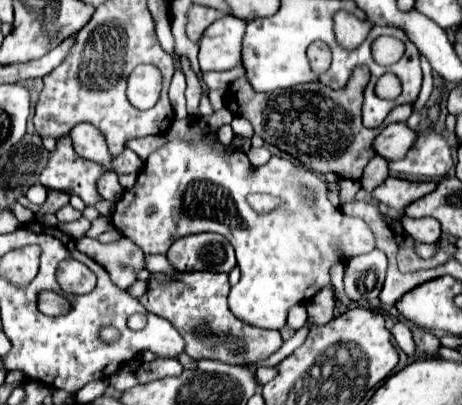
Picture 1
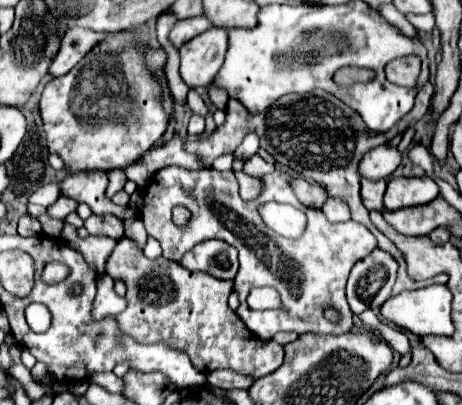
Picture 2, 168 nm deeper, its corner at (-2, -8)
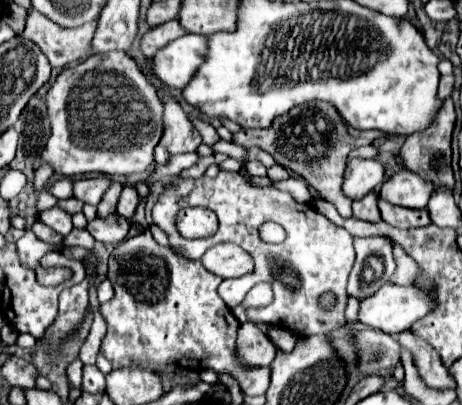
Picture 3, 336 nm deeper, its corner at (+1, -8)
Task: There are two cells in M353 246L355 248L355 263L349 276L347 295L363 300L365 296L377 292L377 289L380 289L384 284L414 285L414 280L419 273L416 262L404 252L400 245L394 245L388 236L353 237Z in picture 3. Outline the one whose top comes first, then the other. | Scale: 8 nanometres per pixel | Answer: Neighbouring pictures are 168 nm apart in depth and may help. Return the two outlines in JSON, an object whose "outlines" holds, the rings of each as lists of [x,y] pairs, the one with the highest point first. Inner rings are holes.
{"outlines":[[[[388,236],[353,237],[355,263],[347,284],[347,295],[363,300],[389,284],[396,264],[394,243]]],[[[394,245],[393,258],[396,264],[395,272],[389,280],[389,283],[397,286],[414,285],[419,268],[411,256],[408,256],[400,245]]]]}

